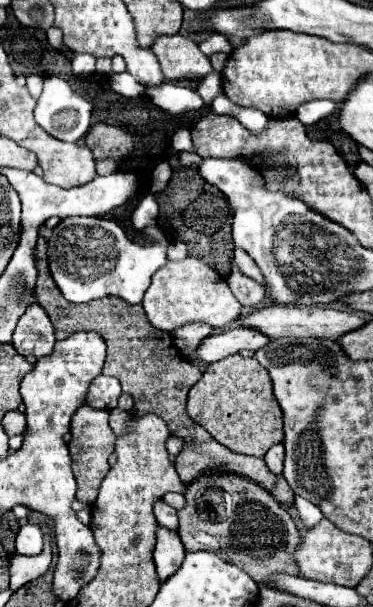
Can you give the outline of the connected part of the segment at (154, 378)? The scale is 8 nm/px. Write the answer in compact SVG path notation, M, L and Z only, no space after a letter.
M40 234L36 242L36 268L38 268L38 280L36 280L36 300L38 304L46 310L50 322L54 324L56 340L64 340L70 334L78 330L92 330L100 334L108 346L108 356L106 356L106 366L102 374L114 376L122 384L122 392L130 394L134 402L134 414L158 414L164 418L168 424L170 432L174 436L180 436L186 440L184 450L176 458L176 472L182 478L184 484L188 484L196 474L208 472L208 470L228 470L234 474L244 474L250 478L256 478L270 494L280 500L280 504L292 504L294 494L288 482L284 482L282 476L272 474L262 458L256 456L246 456L246 454L236 454L216 442L200 424L196 424L188 414L186 414L186 394L188 390L200 380L202 372L198 366L194 366L190 360L186 360L178 348L174 346L174 340L170 334L160 334L148 320L142 310L142 306L128 306L120 298L100 298L92 300L88 304L72 304L68 302L60 290L56 290L56 284L52 282L48 262L46 262L46 238Z

